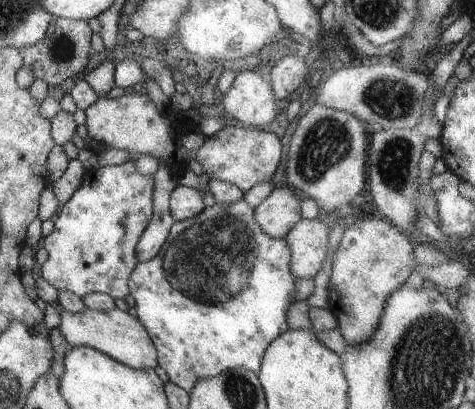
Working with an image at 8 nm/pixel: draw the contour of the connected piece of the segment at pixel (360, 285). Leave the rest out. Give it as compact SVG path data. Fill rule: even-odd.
M364 216L362 220L354 218L348 222L348 228L344 230L342 240L338 242L338 248L336 248L336 254L332 260L330 282L328 282L328 290L330 290L328 310L338 320L338 330L342 332L348 346L358 348L372 340L372 336L384 316L388 296L396 292L396 288L408 278L408 274L412 270L412 260L414 260L412 252L414 252L414 242L410 240L410 236L406 236L398 226L394 226L386 218Z

